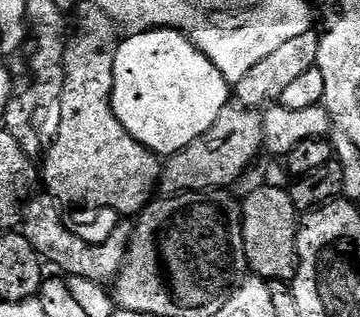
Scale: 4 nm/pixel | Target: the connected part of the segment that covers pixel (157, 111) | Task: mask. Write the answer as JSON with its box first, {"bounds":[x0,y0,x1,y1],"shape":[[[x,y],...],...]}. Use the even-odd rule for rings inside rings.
{"bounds":[109,28,231,158],"shape":[[[151,28],[147,32],[134,32],[126,37],[118,46],[117,53],[111,56],[113,92],[109,96],[109,103],[113,105],[113,114],[128,136],[149,152],[154,152],[158,158],[168,158],[191,146],[191,142],[215,126],[219,114],[230,103],[231,85],[184,33],[176,32],[173,28]]]}

